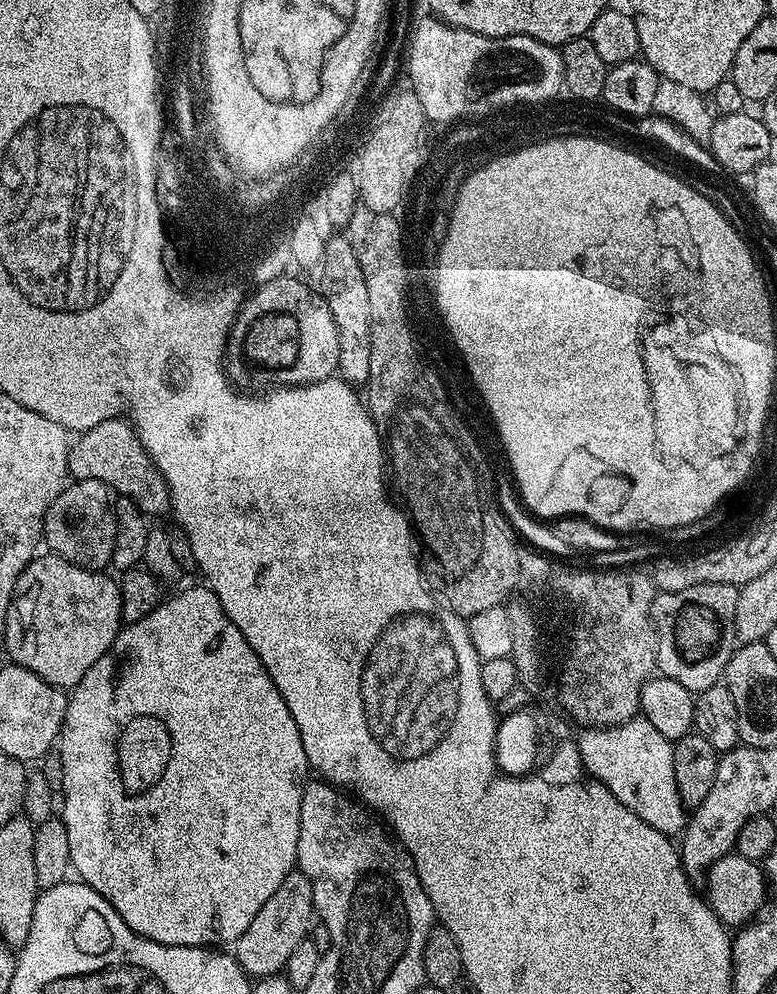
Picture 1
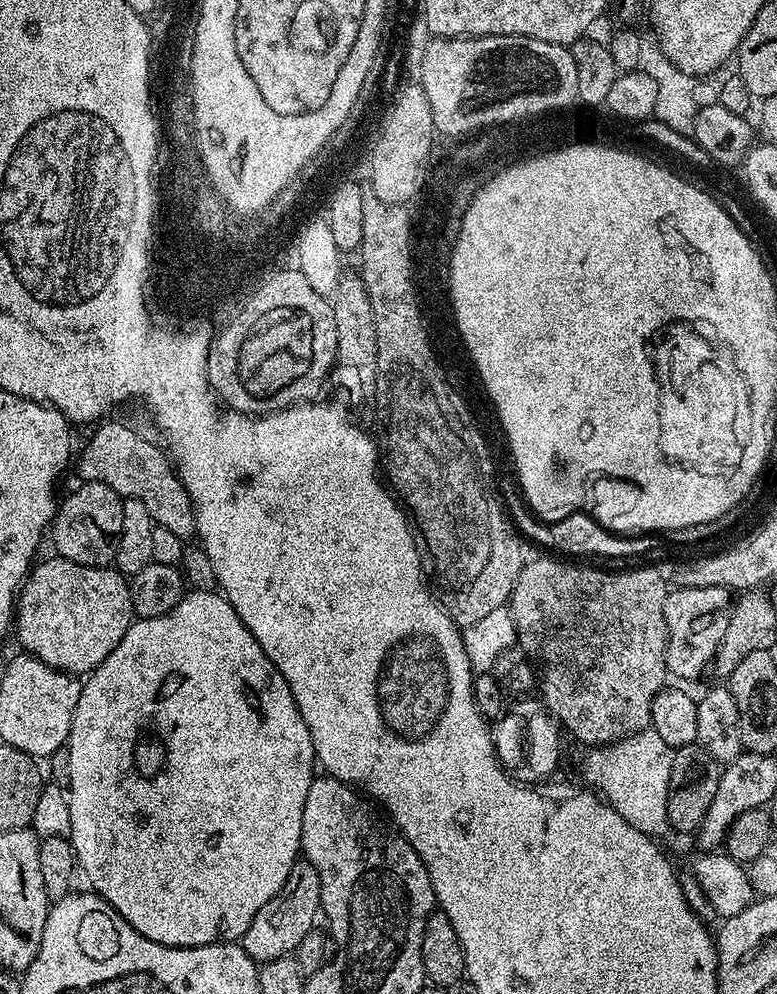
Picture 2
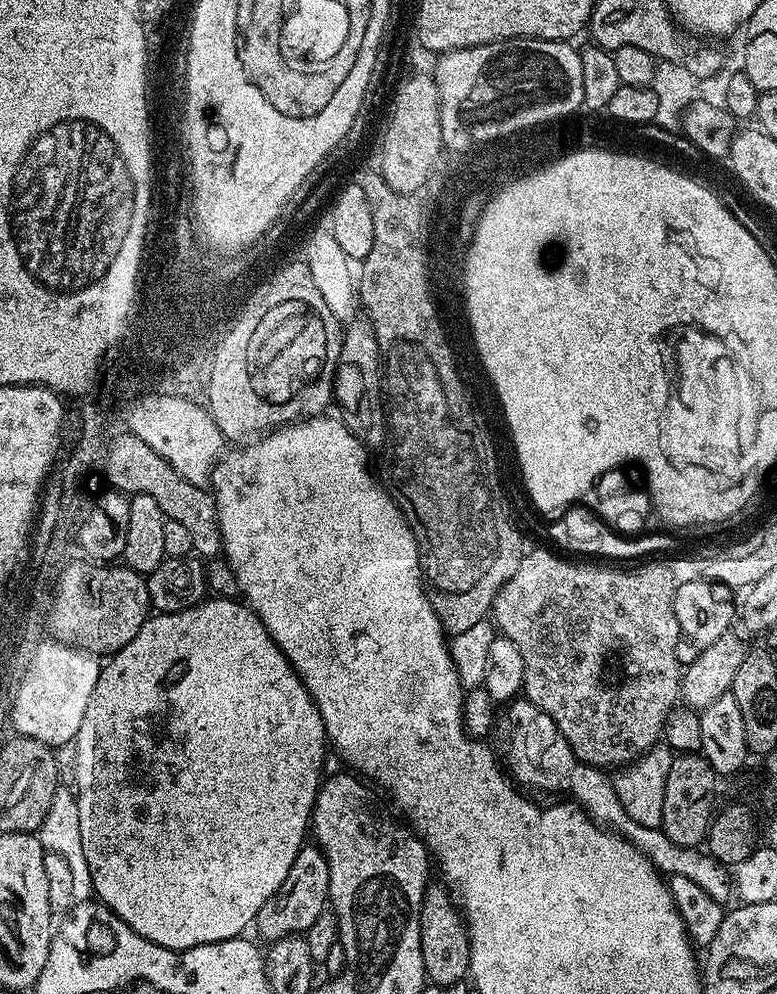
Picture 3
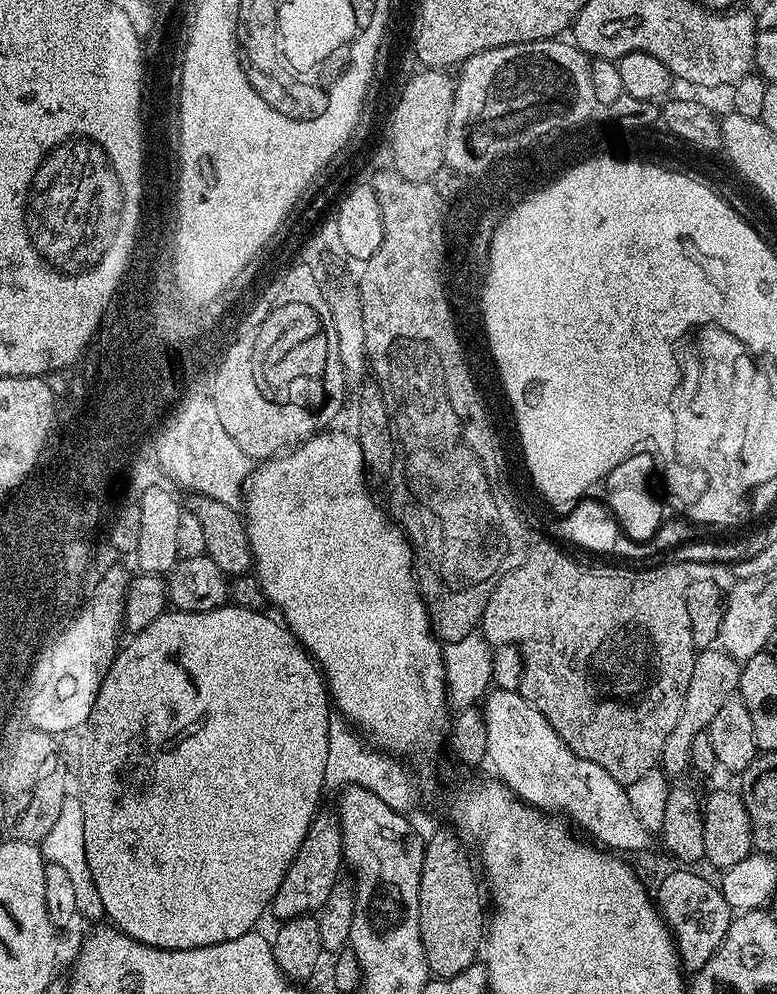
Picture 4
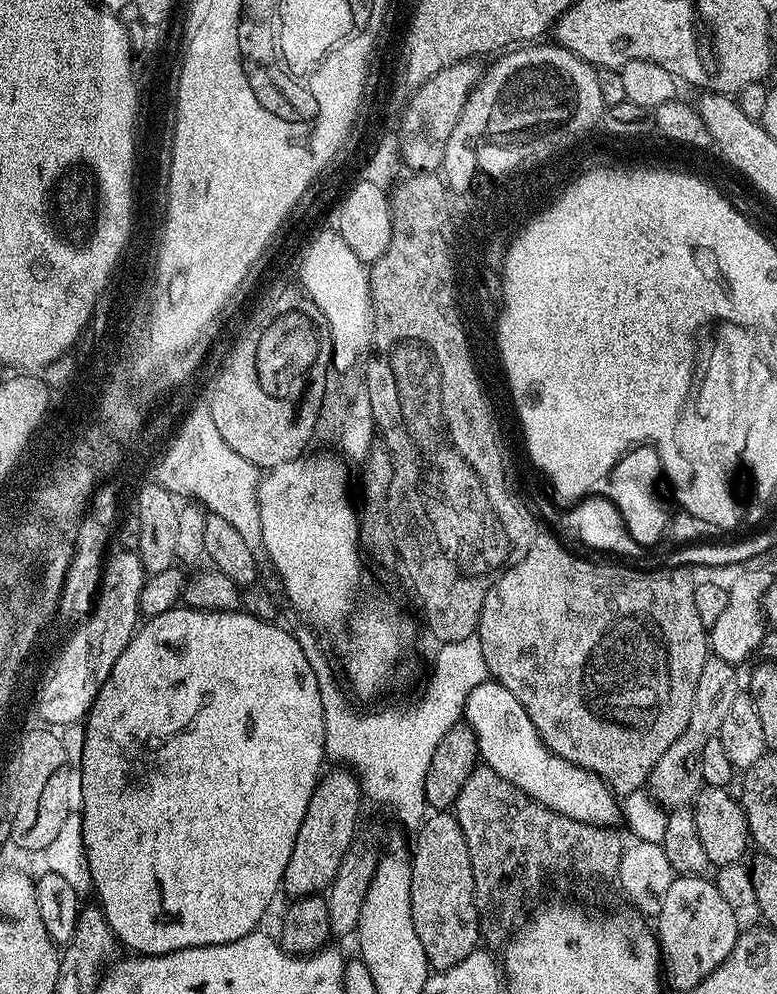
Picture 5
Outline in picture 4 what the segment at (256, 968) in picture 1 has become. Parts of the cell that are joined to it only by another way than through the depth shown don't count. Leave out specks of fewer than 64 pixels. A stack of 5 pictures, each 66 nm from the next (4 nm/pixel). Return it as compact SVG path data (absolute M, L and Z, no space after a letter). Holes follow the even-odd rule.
M321 811L312 819L298 854L294 854L294 862L290 862L290 870L286 870L286 878L282 878L282 886L278 886L274 894L270 905L271 915L276 915L277 921L283 922L320 910L341 879L343 858L339 815L335 811Z

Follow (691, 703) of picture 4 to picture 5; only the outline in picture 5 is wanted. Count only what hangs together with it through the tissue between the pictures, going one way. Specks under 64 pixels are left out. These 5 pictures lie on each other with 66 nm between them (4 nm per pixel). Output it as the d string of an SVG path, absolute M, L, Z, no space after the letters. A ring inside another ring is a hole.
M715 658L708 659L706 666L702 666L702 674L698 674L698 686L694 689L688 728L674 742L674 746L670 746L670 750L666 750L662 758L658 758L652 773L648 776L647 791L659 802L661 808L665 810L688 808L699 794L704 784L700 761L702 748L719 733L734 698L742 690L742 680L736 677L736 672L737 665L727 664Z

